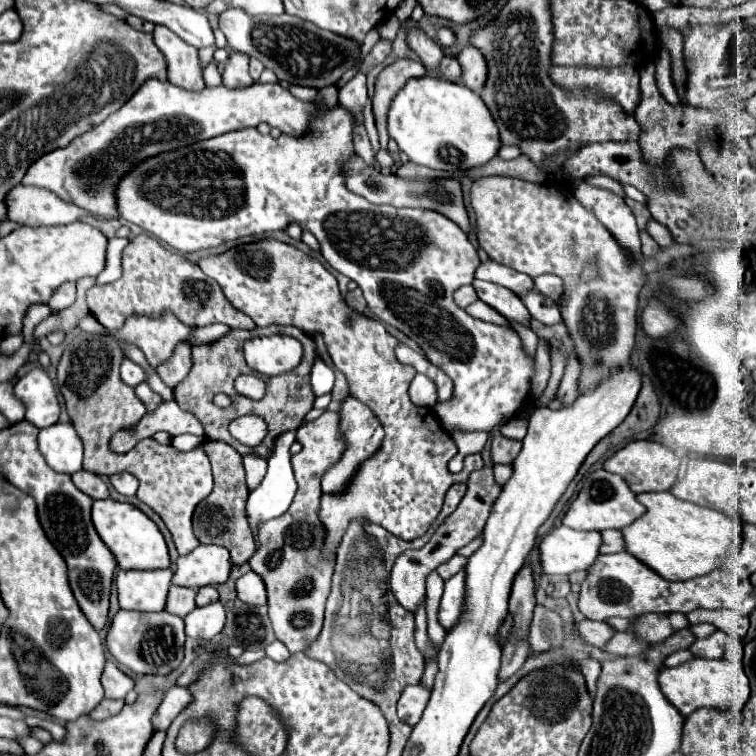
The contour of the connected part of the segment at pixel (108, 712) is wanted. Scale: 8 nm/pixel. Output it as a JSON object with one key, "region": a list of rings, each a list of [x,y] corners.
{"region":[[[105,697],[105,699],[89,713],[89,717],[91,717],[91,719],[107,719],[107,717],[113,717],[115,713],[121,711],[123,705],[125,705],[123,699],[107,699],[107,697]]]}

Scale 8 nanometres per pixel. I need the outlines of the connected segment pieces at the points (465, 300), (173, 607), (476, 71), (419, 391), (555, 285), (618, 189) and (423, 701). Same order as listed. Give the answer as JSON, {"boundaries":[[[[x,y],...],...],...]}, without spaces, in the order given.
{"boundaries":[[[[465,285],[465,287],[459,287],[455,291],[455,303],[465,309],[467,305],[471,305],[473,301],[477,301],[477,295],[475,295],[475,289],[471,285]]],[[[171,585],[169,597],[167,597],[167,611],[177,617],[189,615],[195,609],[195,595],[197,595],[195,589]]],[[[463,47],[455,57],[463,69],[463,85],[475,93],[481,91],[487,79],[487,63],[485,63],[485,57],[479,53],[481,51],[477,51],[475,47]]],[[[415,375],[415,379],[411,381],[411,387],[409,387],[409,395],[415,405],[433,407],[437,403],[437,387],[425,375]]],[[[539,275],[535,279],[535,287],[545,295],[551,297],[553,301],[557,301],[563,293],[563,281],[557,275]]],[[[593,175],[593,177],[587,177],[585,181],[587,181],[589,185],[593,185],[593,187],[609,189],[609,191],[613,191],[613,193],[625,197],[625,193],[623,193],[623,185],[617,185],[617,181],[611,179],[611,177],[607,177],[607,175]]],[[[409,685],[403,689],[401,693],[401,699],[397,703],[397,713],[399,713],[399,719],[407,725],[415,725],[421,715],[423,715],[423,709],[429,701],[429,695],[431,691],[425,687],[425,685]]]]}

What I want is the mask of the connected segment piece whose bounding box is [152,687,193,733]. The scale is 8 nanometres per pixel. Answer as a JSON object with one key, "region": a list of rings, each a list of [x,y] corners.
{"region":[[[171,687],[152,718],[154,733],[165,731],[191,701],[193,695],[185,687]]]}

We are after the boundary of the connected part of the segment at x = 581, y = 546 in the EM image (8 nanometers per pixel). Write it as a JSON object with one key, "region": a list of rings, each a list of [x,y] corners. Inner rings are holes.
{"region":[[[561,525],[553,529],[539,545],[543,571],[547,575],[569,575],[573,571],[585,571],[597,559],[599,547],[599,531],[575,531]]]}

